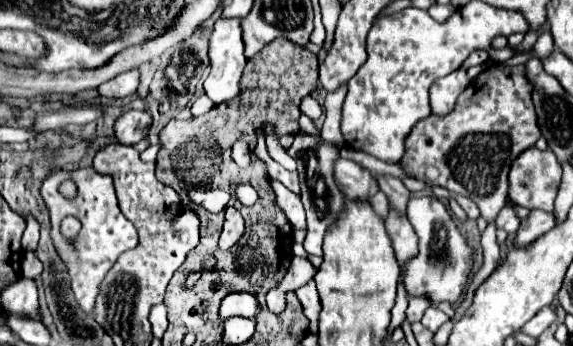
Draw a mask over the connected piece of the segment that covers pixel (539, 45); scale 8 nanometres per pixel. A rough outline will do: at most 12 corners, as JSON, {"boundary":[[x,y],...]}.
{"boundary":[[541,34],[533,50],[537,58],[547,58],[555,50],[551,34]]}

